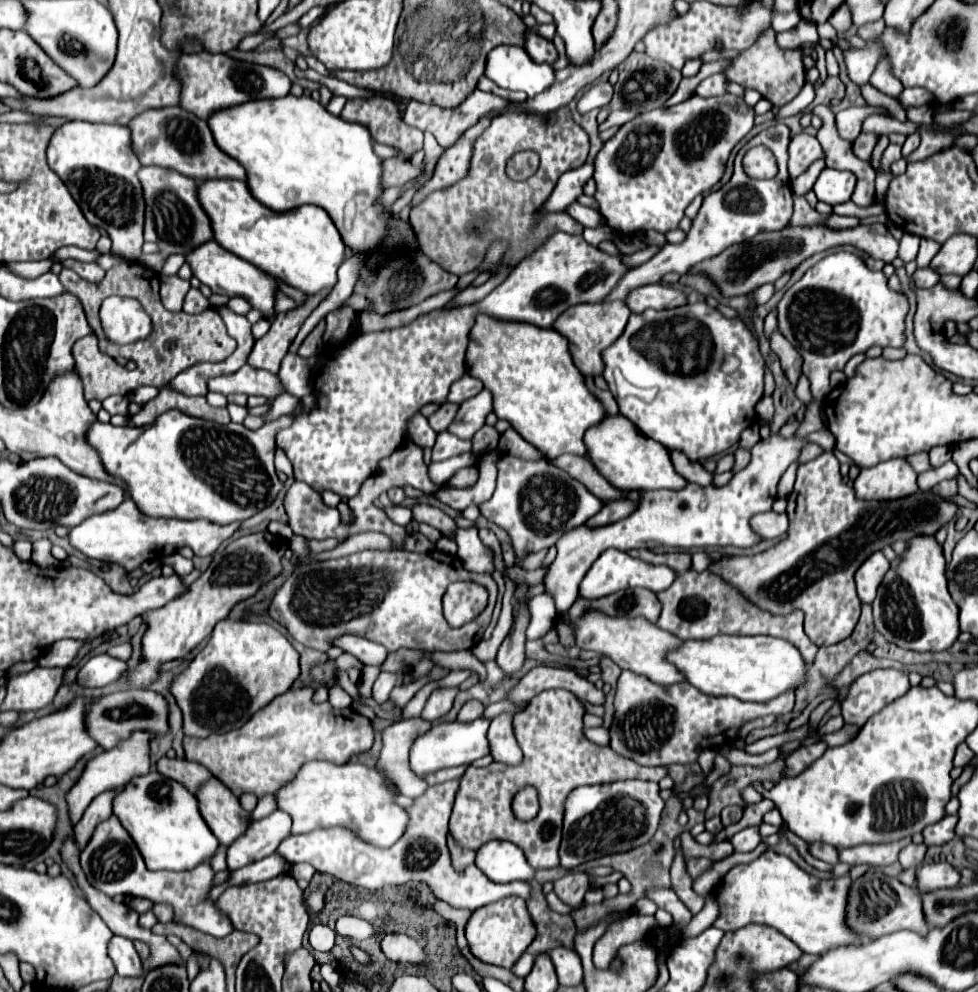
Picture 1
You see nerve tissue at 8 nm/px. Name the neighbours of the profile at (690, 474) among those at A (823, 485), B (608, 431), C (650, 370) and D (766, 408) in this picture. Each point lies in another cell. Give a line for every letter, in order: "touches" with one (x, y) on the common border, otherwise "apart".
A: apart
B: touches (675, 468)
C: touches (685, 454)
D: apart

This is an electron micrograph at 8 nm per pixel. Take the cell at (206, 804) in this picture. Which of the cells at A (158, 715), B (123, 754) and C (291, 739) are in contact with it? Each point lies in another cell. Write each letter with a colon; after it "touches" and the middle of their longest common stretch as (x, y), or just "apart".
A: apart
B: apart
C: touches (226, 786)

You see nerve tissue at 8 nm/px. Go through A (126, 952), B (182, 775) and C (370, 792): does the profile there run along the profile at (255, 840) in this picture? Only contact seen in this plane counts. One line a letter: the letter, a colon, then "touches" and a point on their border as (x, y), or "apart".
A: apart
B: apart
C: touches (289, 817)

